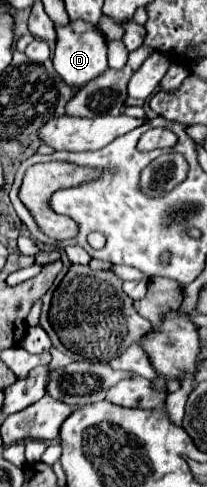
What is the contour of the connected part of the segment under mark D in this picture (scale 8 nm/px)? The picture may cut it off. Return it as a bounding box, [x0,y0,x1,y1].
[54,21,108,87]

